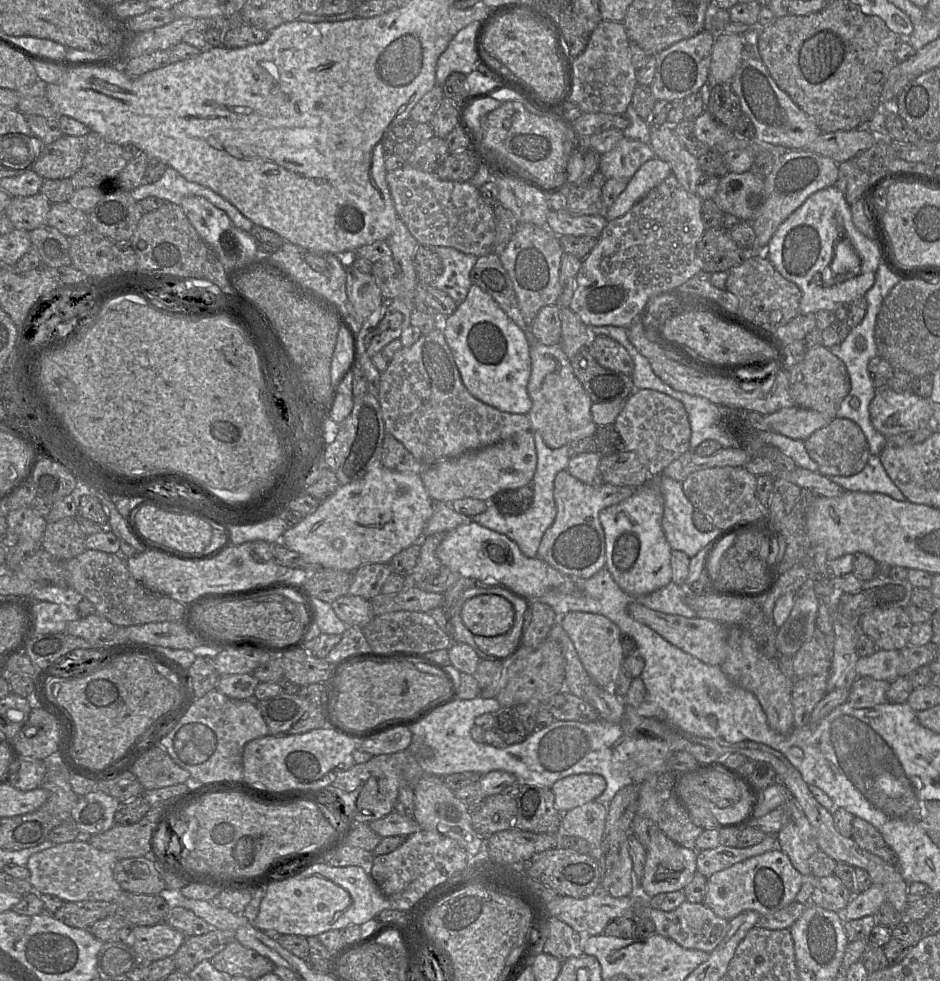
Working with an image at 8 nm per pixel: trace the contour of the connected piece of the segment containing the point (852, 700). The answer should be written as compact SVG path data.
M870 676L857 677L848 697L848 703L855 709L872 708L886 703L886 692L890 682L876 680Z

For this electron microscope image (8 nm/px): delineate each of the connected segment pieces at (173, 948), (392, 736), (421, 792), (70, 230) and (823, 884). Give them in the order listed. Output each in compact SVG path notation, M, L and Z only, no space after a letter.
M165 922L152 926L133 926L134 951L150 962L173 957L186 935Z
M396 727L370 739L361 741L360 748L376 756L403 751L409 748L411 742L411 730L408 727Z
M425 774L414 787L414 819L419 824L421 830L436 831L443 836L455 840L469 856L476 857L480 854L483 839L474 831L472 819L468 812L468 806L455 796L455 792L449 789L443 777L433 774Z
M69 202L55 203L48 214L48 225L67 237L74 237L89 229L88 215Z
M830 875L815 879L810 903L829 911L842 912L852 897L852 892L835 875Z

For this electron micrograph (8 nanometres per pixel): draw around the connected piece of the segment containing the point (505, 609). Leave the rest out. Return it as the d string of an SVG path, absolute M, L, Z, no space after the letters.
M482 594L464 603L461 617L474 635L494 637L511 629L515 610L511 602L502 596Z

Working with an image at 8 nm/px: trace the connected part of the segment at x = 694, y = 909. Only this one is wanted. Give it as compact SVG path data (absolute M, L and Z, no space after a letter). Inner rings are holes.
M687 900L670 912L654 909L651 906L637 906L635 917L652 920L657 934L675 941L685 949L701 950L707 953L712 952L723 941L729 925L728 920L715 915L703 903L690 903Z

